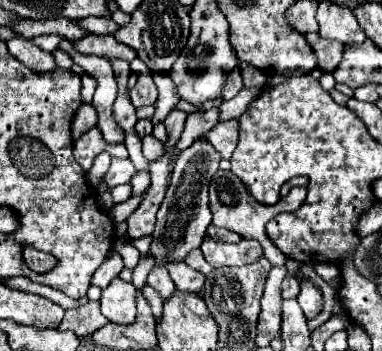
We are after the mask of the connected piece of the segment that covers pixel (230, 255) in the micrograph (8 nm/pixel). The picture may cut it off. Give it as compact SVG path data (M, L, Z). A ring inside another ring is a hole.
M209 236L203 240L201 252L213 268L245 266L245 264L253 264L255 260L263 256L261 244L257 240L241 240L239 244L223 244Z

